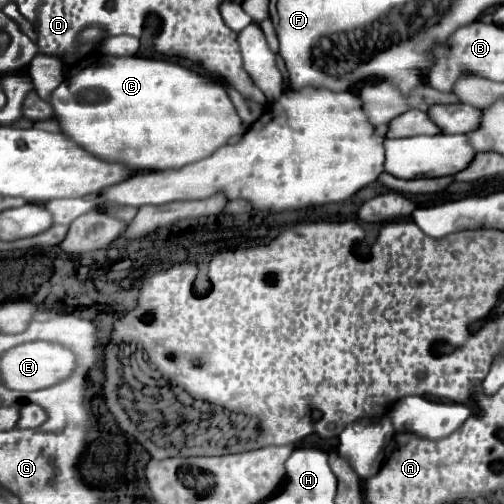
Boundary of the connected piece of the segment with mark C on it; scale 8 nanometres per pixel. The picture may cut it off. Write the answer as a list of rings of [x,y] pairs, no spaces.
[[[107,55],[101,63],[83,69],[69,81],[63,81],[53,91],[49,103],[53,105],[57,121],[67,137],[105,161],[125,163],[137,171],[185,167],[209,157],[231,137],[245,133],[235,105],[227,95],[225,81],[205,77],[185,65],[161,59]]]

